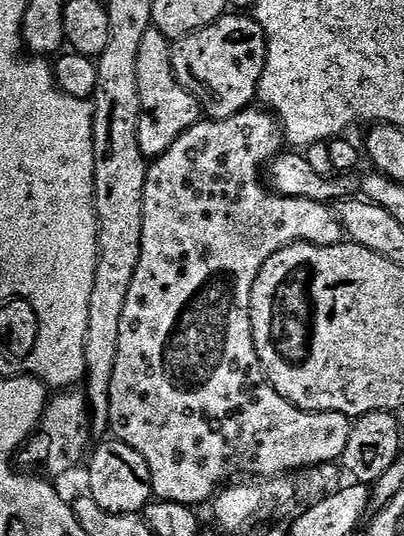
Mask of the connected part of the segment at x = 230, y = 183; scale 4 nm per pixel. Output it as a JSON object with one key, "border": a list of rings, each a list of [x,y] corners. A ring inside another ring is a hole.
{"border":[[[249,108],[229,118],[217,118],[215,120],[201,120],[196,122],[189,130],[182,132],[182,136],[178,136],[178,140],[174,140],[174,144],[170,144],[170,148],[166,148],[166,152],[162,156],[151,159],[148,175],[146,176],[144,211],[142,212],[142,256],[138,260],[138,268],[134,272],[134,280],[130,280],[130,293],[126,295],[126,312],[122,312],[122,332],[118,336],[118,360],[114,360],[114,380],[110,380],[110,412],[108,413],[108,424],[111,437],[115,439],[115,441],[130,444],[130,448],[134,448],[134,452],[138,452],[138,456],[142,456],[146,460],[148,467],[152,469],[150,472],[152,493],[159,501],[177,502],[178,504],[186,504],[187,506],[196,508],[199,507],[199,502],[206,501],[208,497],[209,501],[217,491],[227,487],[233,480],[240,480],[245,476],[255,476],[260,480],[288,476],[293,473],[291,470],[301,470],[301,472],[304,472],[309,468],[339,463],[346,452],[346,444],[350,440],[353,419],[347,418],[345,414],[339,414],[338,412],[318,412],[315,414],[312,410],[300,410],[290,400],[283,398],[283,396],[268,383],[268,378],[264,375],[264,366],[260,363],[260,357],[254,348],[254,332],[252,331],[252,317],[250,316],[250,296],[254,288],[254,280],[258,280],[258,272],[262,272],[262,264],[266,264],[266,260],[270,260],[270,256],[274,256],[274,252],[278,252],[283,246],[289,246],[292,242],[310,242],[315,246],[333,246],[334,244],[345,241],[346,238],[344,224],[340,221],[335,209],[333,209],[331,205],[323,202],[315,202],[314,200],[308,200],[306,198],[285,198],[283,194],[273,192],[266,185],[265,179],[262,177],[262,171],[277,154],[285,149],[285,146],[286,139],[284,129],[280,126],[276,115],[264,108]]]}

